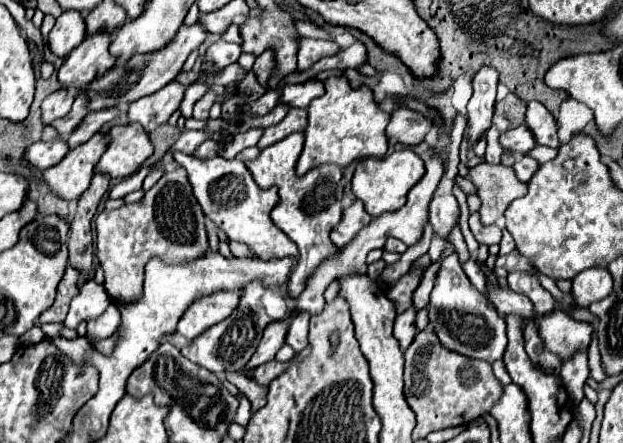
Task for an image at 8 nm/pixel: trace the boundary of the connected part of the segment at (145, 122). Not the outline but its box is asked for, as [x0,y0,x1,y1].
[127,81,185,131]

